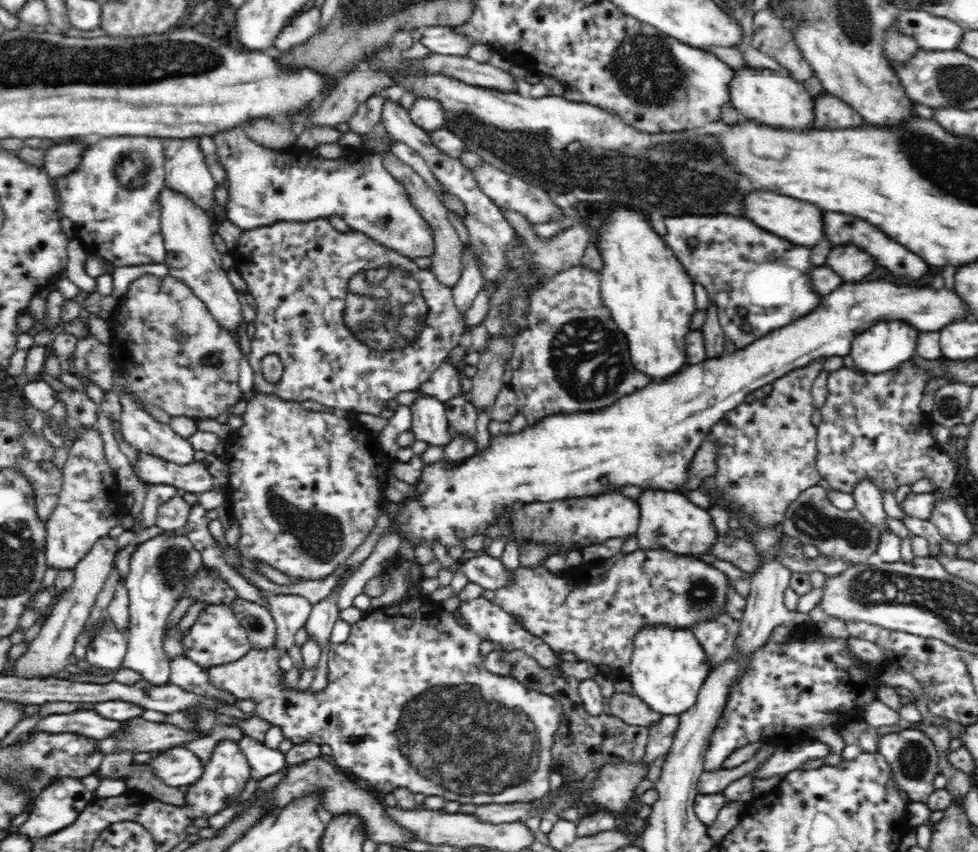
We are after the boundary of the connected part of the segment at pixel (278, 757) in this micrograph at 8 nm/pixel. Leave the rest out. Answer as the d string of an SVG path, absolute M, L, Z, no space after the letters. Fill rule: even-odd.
M243 735L238 744L249 763L252 778L270 776L286 766L286 756L279 749L267 748L248 735Z

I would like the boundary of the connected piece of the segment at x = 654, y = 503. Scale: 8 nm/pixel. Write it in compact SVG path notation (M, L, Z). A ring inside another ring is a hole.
M643 490L637 503L640 505L641 515L634 535L638 539L639 550L666 550L677 555L690 556L709 554L709 548L716 542L718 536L712 517L708 510L693 504L686 494L680 493L680 491Z

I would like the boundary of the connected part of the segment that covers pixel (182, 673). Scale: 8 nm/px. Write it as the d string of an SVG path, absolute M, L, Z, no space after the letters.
M184 656L175 657L171 660L170 682L177 684L183 690L207 697L208 699L216 699L230 705L236 704L238 700L226 690L217 688L210 675L208 669L200 667L192 661L192 659Z

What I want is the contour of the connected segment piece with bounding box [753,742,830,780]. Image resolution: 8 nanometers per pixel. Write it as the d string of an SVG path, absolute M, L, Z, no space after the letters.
M802 742L791 746L777 746L772 754L759 769L753 771L753 778L783 777L791 770L800 769L809 760L822 759L830 755L829 746L822 742Z

